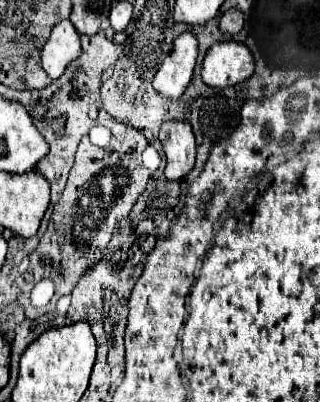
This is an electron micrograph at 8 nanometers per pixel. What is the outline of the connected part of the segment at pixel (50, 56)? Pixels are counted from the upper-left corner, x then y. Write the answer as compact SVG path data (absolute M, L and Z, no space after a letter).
M68 19L52 27L52 33L44 43L40 55L42 55L42 67L52 79L58 79L68 67L68 63L80 57L80 35L76 35Z

